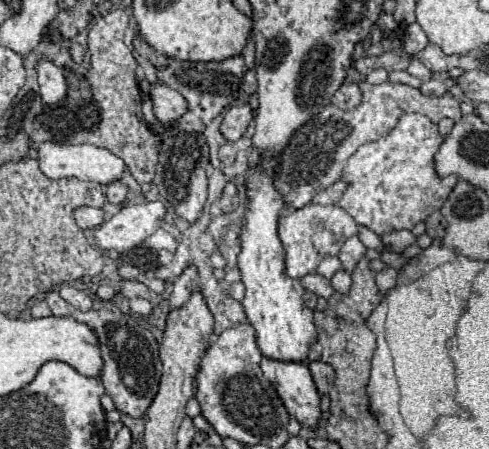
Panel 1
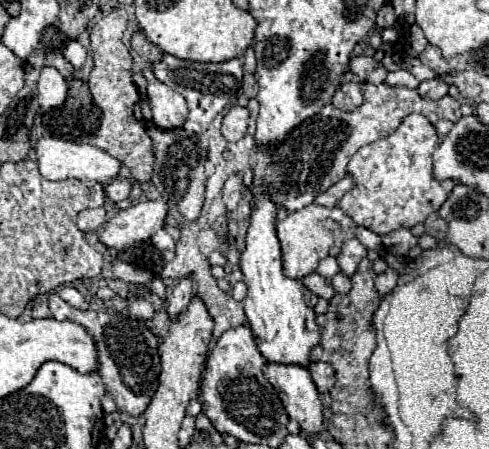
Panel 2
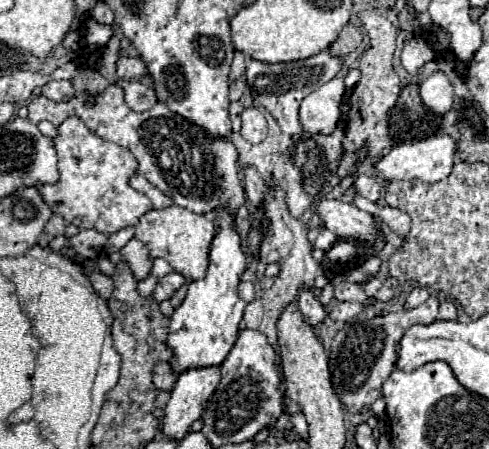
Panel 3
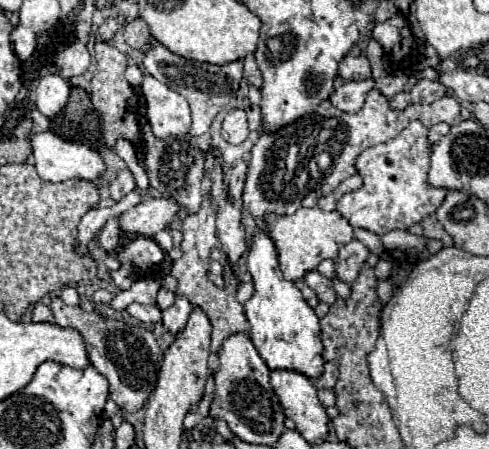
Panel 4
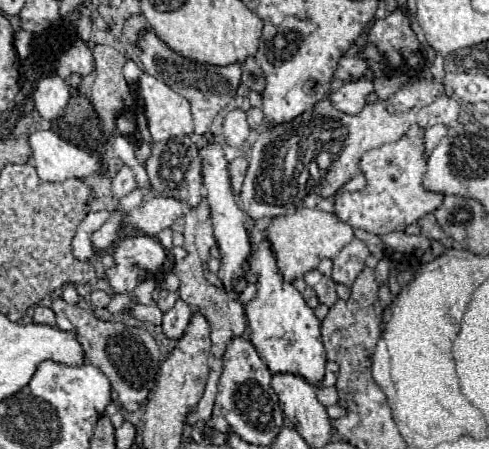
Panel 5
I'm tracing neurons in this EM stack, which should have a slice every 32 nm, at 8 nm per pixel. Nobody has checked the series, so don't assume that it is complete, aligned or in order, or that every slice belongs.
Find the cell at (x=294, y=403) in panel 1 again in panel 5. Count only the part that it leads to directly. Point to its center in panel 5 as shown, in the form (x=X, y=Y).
(x=298, y=399)

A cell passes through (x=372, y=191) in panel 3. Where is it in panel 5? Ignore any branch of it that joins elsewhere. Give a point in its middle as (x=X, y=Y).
(x=126, y=181)

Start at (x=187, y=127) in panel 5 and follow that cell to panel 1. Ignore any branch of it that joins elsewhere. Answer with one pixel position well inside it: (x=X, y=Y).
(x=169, y=106)

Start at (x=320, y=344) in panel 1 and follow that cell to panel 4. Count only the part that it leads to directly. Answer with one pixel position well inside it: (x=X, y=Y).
(x=349, y=333)

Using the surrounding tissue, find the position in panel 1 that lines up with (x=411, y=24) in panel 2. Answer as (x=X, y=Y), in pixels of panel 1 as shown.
(x=411, y=24)

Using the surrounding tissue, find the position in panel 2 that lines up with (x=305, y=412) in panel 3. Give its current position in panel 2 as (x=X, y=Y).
(x=183, y=412)

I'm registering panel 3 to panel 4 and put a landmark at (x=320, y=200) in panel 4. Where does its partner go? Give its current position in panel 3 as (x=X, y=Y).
(x=168, y=200)

